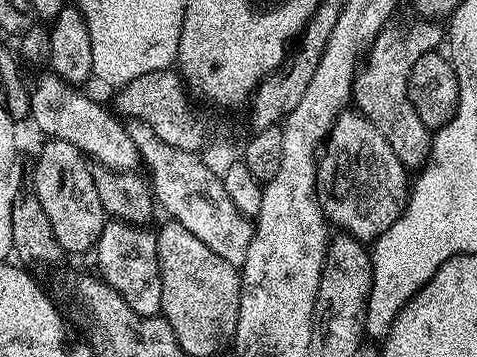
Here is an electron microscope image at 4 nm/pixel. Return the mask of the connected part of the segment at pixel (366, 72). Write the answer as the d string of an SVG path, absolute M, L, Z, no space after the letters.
M418 21L413 26L394 27L388 25L378 34L370 47L363 67L355 75L352 96L355 108L370 119L384 133L385 140L407 170L419 170L426 162L433 136L429 127L420 119L409 94L409 77L412 65L430 50L437 50L444 39L444 31L432 21Z

